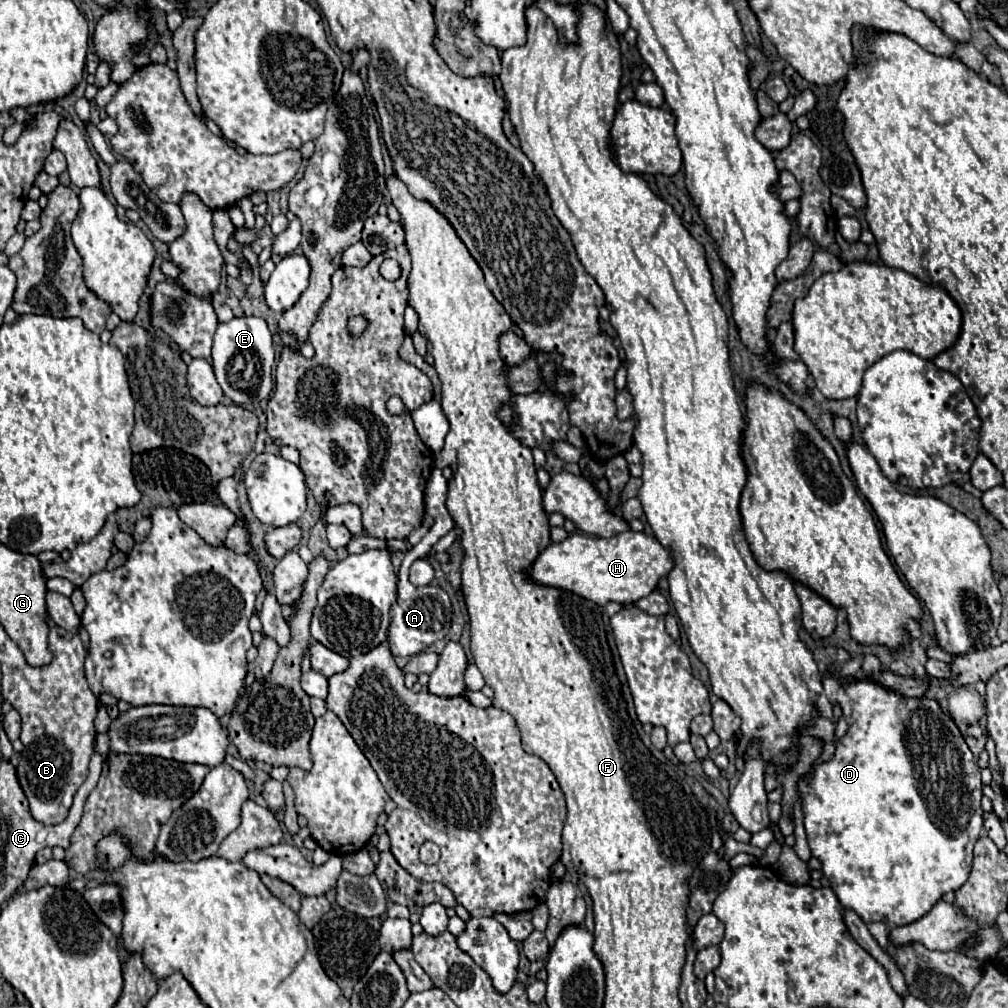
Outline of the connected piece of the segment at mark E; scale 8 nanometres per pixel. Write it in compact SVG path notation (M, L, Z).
M239 316L229 322L221 322L213 336L211 362L225 396L235 404L267 400L271 392L271 368L275 364L275 350L267 322L259 316Z

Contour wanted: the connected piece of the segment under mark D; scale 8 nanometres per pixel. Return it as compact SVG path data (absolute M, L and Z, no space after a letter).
M829 666L829 676L823 676L823 688L829 696L829 702L835 704L839 702L843 718L847 720L849 730L845 732L845 736L839 740L839 746L835 748L835 754L831 760L819 764L813 768L811 774L805 774L799 780L797 792L801 798L801 810L805 816L805 832L807 832L807 842L811 848L811 854L821 862L821 870L825 874L825 878L829 880L837 900L841 902L843 908L849 908L853 912L857 912L865 922L873 920L873 922L885 922L891 926L903 926L903 924L911 924L915 920L919 920L923 914L927 914L945 892L955 890L959 886L963 886L963 882L967 880L969 872L971 872L971 862L973 862L973 844L977 842L981 830L983 830L983 810L981 810L981 776L979 776L979 766L975 764L975 758L969 750L969 746L965 744L959 728L955 726L955 722L951 720L951 716L947 716L939 702L927 696L919 696L919 698L903 698L897 692L879 686L871 676L865 678L853 678L847 680L845 684L839 680L839 676L835 674L835 666Z

